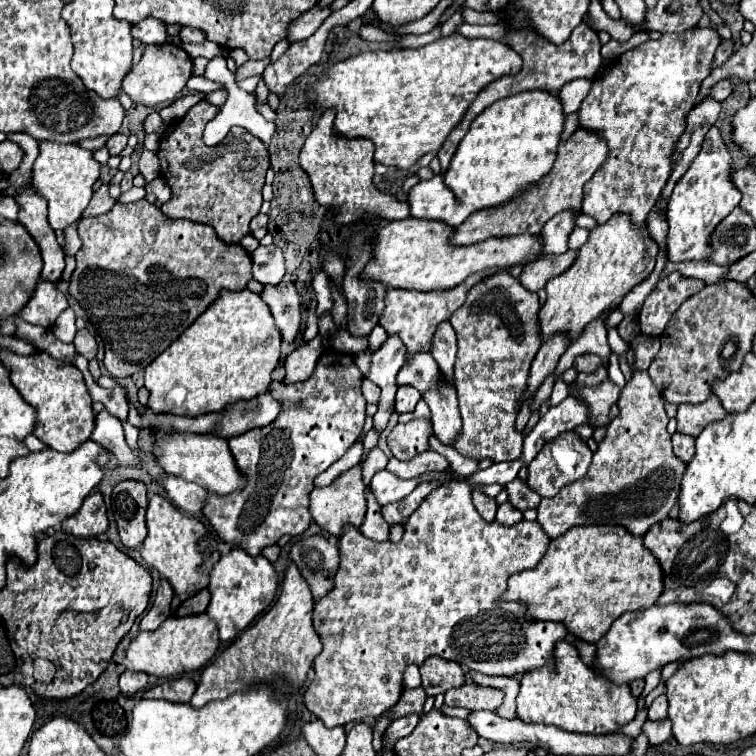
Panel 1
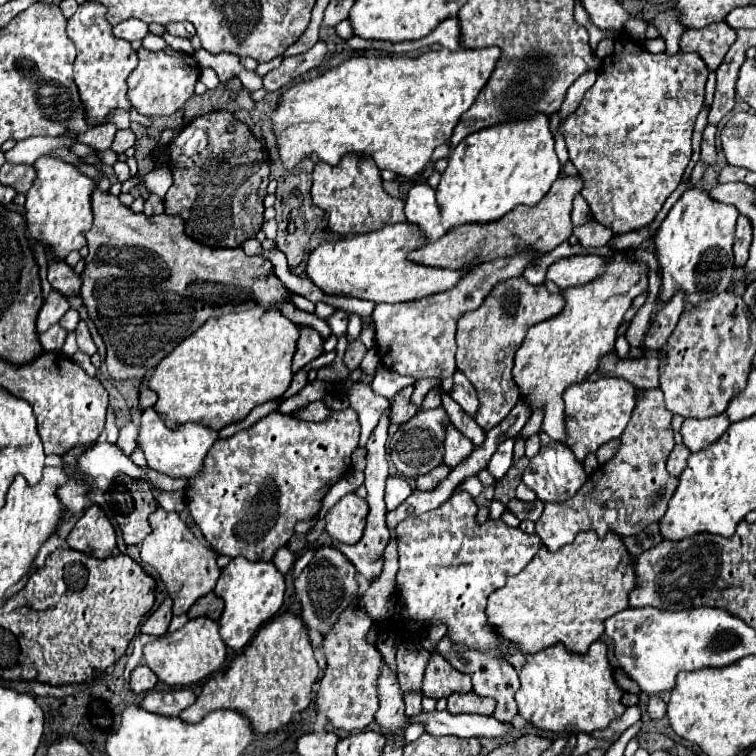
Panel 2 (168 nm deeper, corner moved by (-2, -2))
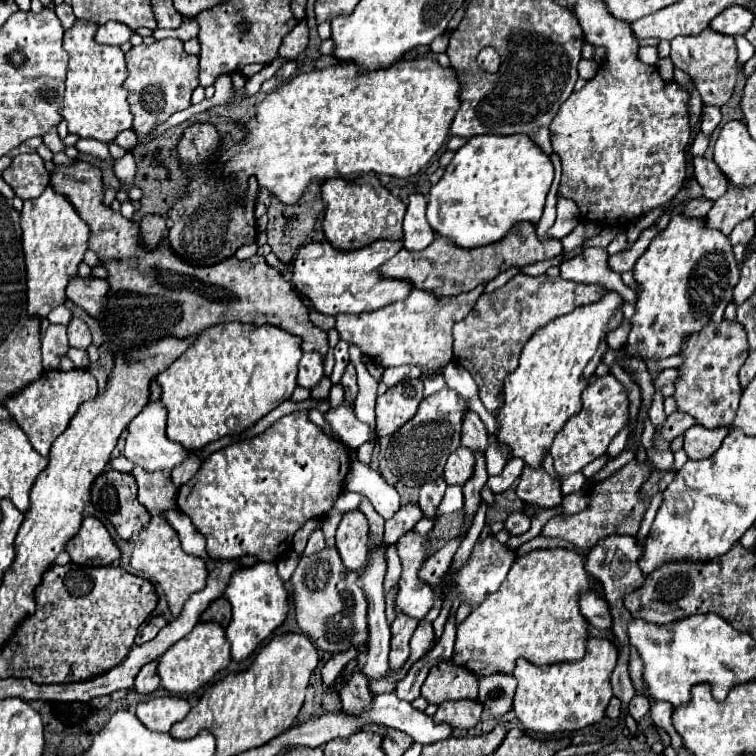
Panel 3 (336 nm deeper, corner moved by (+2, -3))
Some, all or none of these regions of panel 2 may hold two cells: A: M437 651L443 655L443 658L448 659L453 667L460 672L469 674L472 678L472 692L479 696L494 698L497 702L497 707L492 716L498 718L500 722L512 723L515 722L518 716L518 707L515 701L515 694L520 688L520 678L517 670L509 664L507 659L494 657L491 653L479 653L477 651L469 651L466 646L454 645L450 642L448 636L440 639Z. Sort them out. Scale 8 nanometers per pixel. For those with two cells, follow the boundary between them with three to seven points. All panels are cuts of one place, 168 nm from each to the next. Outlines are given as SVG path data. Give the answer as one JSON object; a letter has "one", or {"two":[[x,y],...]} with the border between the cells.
{"A":"one"}

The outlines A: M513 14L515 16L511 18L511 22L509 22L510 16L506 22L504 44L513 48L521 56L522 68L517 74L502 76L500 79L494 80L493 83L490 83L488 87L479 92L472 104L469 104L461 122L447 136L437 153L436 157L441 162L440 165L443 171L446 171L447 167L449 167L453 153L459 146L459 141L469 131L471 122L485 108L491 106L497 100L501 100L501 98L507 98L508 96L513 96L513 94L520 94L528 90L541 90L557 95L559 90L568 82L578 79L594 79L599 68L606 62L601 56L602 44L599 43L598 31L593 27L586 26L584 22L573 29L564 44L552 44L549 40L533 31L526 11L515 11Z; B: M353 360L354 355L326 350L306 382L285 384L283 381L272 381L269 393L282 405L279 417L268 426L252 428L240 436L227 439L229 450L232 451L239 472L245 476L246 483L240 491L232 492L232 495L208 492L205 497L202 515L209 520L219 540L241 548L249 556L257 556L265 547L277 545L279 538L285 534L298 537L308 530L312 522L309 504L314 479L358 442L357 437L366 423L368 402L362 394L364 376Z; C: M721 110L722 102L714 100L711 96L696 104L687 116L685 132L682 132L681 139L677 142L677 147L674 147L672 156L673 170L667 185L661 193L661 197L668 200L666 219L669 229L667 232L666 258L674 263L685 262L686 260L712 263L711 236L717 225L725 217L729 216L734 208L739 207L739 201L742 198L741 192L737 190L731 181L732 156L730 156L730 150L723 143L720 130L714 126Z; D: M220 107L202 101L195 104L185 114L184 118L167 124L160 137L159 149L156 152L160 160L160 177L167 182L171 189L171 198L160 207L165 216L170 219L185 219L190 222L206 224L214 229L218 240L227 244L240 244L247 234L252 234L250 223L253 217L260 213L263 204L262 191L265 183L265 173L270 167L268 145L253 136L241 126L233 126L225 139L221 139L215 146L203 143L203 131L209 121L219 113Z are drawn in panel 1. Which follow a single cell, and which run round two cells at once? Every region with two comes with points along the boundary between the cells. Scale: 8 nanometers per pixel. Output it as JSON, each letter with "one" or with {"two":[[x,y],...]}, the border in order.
{"A":"one","B":"one","C":{"two":[[713,126],[705,133],[697,155],[676,182],[667,199]]},"D":"one"}

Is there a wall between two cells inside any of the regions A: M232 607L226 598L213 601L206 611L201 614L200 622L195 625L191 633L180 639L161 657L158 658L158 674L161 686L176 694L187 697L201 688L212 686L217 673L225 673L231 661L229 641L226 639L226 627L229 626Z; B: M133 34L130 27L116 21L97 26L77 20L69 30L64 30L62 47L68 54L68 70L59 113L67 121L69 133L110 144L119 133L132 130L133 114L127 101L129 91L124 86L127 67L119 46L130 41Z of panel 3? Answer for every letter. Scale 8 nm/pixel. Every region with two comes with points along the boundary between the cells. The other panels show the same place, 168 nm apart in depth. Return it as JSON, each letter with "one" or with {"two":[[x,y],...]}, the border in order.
{"A":{"two":[[200,622],[216,621],[225,628]]},"B":{"two":[[97,26],[94,33],[94,39],[97,42],[101,45],[118,46]]}}

